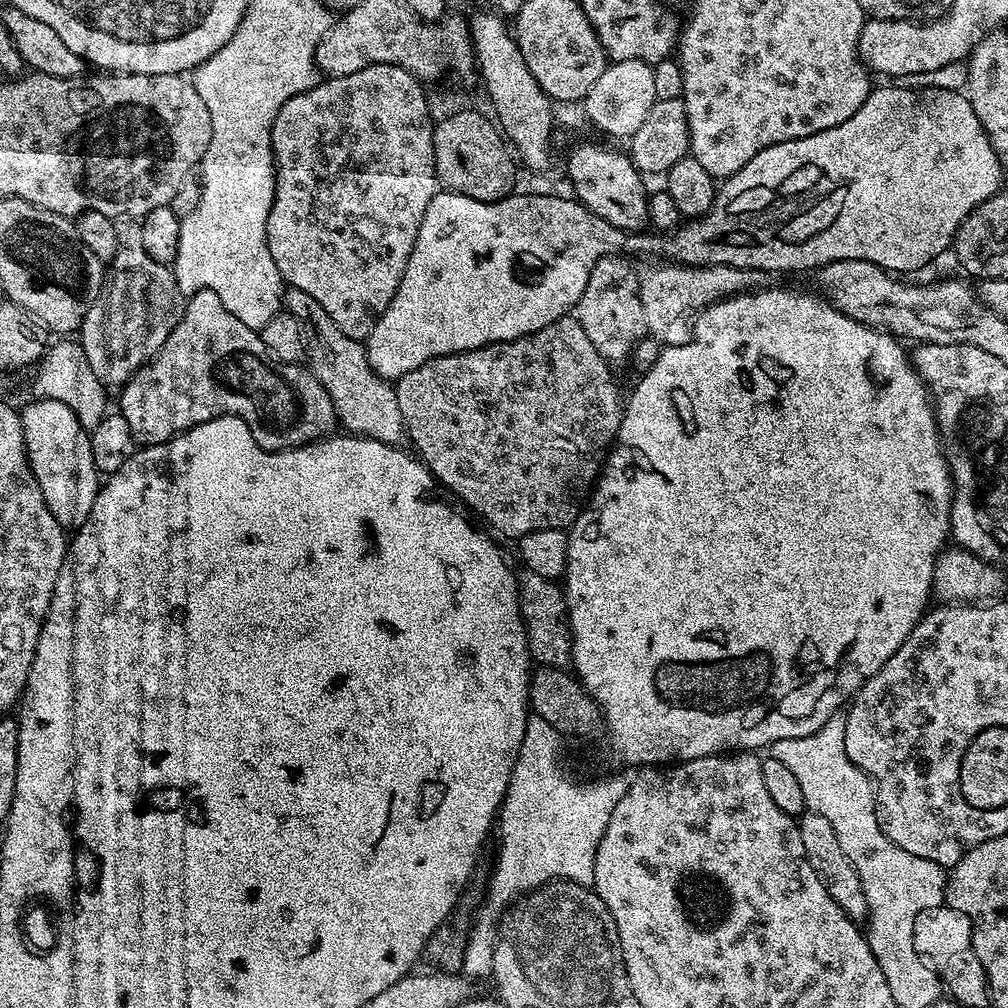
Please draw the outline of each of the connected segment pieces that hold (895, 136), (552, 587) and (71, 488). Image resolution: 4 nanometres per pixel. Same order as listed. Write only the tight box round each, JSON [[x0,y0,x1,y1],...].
[[366,87,1002,382],[516,570,572,669],[20,398,102,529]]

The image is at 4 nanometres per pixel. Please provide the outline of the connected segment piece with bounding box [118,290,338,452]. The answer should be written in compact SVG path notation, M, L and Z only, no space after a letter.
M202 290L201 292L191 293L187 300L188 305L185 306L184 313L180 316L181 324L172 333L167 333L164 336L164 344L160 347L159 354L149 360L144 367L139 368L133 374L132 379L119 389L120 408L118 408L118 412L119 415L126 418L126 422L130 422L130 430L134 434L137 445L161 444L171 440L173 436L180 435L182 432L189 432L190 429L202 422L210 422L219 416L237 416L245 420L251 426L258 446L266 449L268 452L283 452L286 448L300 448L304 444L313 444L316 440L324 439L325 436L329 435L337 427L338 421L336 411L334 410L334 402L330 402L330 394L326 394L324 384L318 382L315 371L309 370L299 363L285 364L283 362L273 362L269 359L268 347L262 342L259 331L246 326L242 322L238 322L238 318L234 318L234 314L230 314L230 310L226 310L226 306L222 306L222 298L218 298L218 294L214 294L210 290Z

